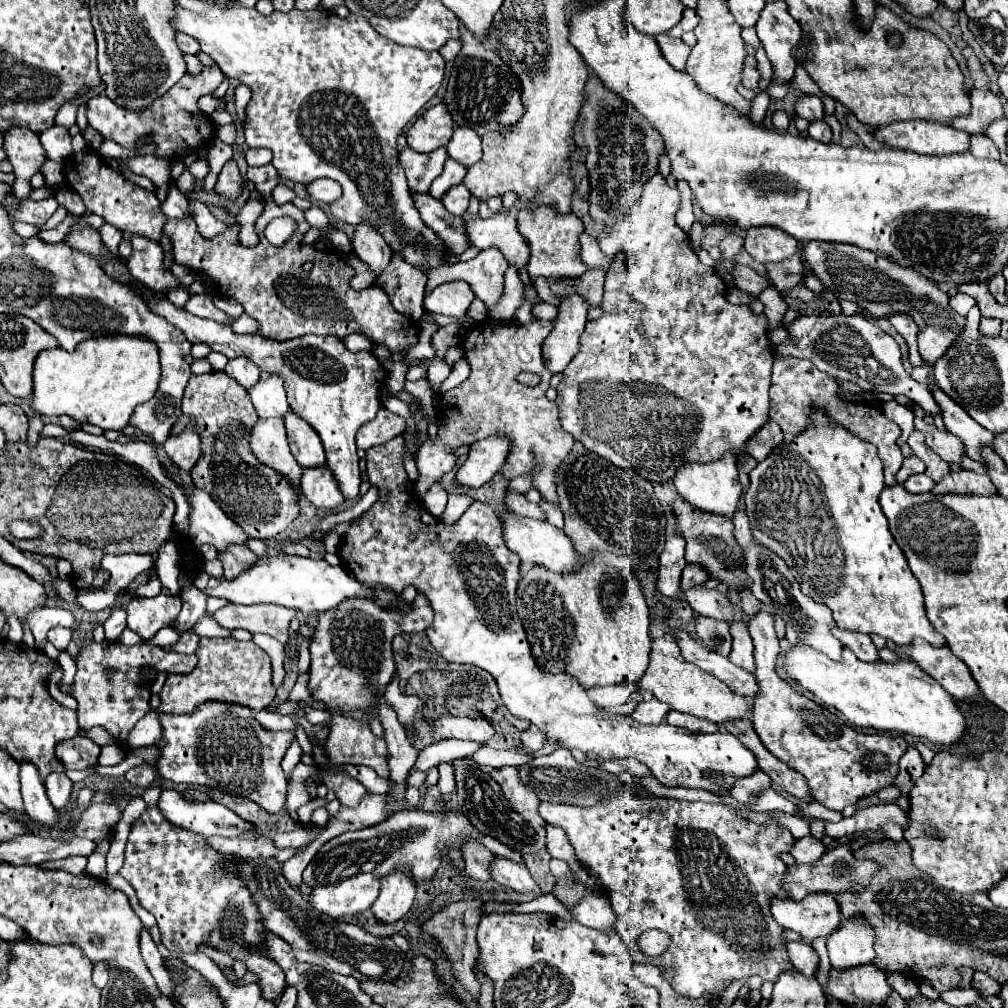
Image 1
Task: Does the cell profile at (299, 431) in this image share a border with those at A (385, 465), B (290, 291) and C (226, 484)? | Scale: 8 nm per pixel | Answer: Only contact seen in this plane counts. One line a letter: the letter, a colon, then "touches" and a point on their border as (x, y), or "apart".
A: apart
B: apart
C: apart

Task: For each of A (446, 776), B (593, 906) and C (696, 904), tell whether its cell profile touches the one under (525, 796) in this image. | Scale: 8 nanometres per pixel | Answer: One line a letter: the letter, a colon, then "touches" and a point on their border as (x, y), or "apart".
A: touches (454, 777)
B: apart
C: touches (540, 814)

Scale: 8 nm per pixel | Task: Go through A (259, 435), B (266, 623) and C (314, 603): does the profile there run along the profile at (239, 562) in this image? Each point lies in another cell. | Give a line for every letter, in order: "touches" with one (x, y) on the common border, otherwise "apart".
A: apart
B: apart
C: touches (241, 573)

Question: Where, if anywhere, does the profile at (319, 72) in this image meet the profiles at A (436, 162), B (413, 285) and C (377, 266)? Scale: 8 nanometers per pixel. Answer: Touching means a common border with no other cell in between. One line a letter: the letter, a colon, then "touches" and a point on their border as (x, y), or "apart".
A: touches (404, 173)
B: touches (407, 261)
C: touches (378, 233)

